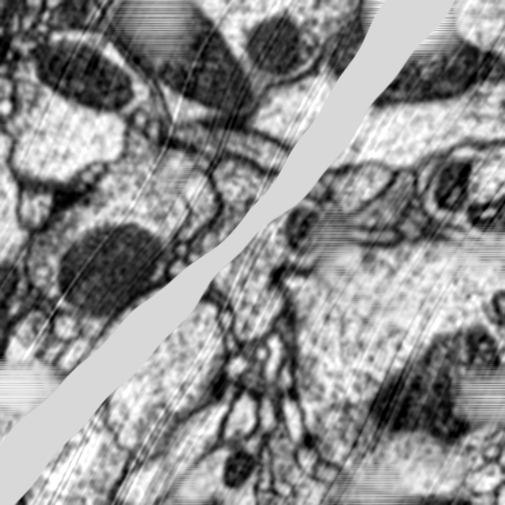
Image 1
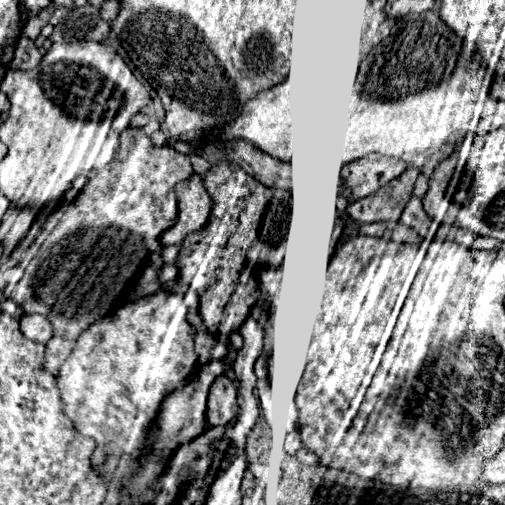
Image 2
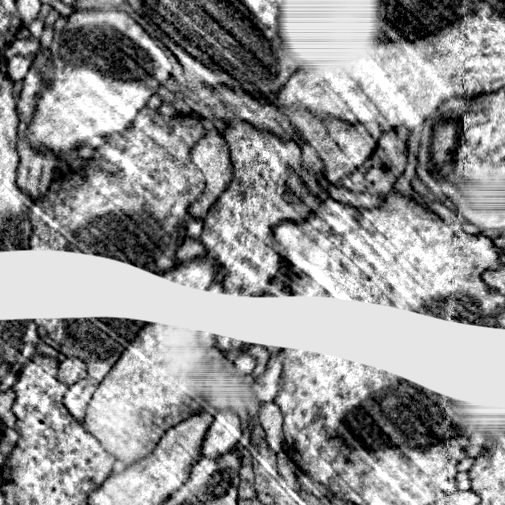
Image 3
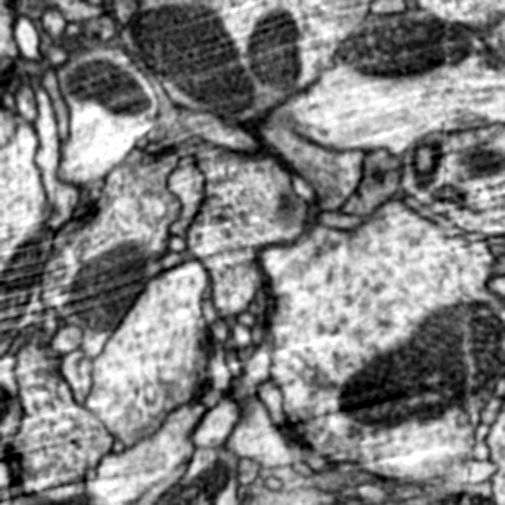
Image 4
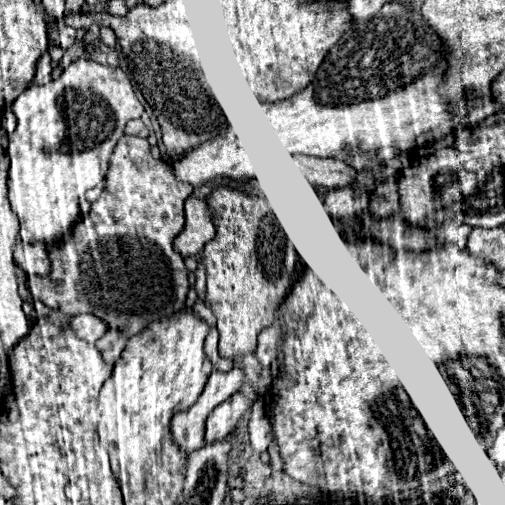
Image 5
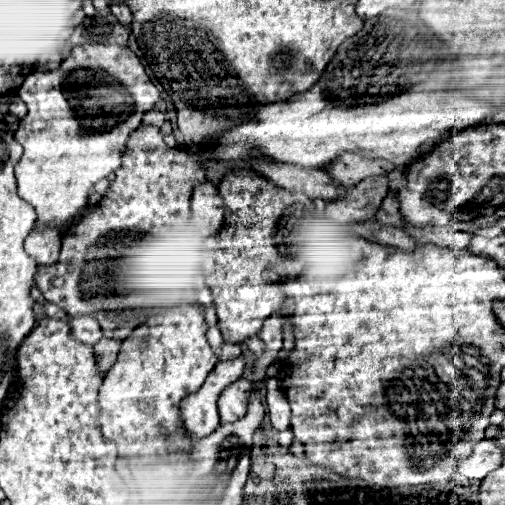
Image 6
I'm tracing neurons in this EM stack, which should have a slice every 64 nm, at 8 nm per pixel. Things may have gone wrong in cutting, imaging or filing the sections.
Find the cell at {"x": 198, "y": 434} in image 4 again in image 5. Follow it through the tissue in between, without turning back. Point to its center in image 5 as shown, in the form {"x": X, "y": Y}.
{"x": 221, "y": 423}

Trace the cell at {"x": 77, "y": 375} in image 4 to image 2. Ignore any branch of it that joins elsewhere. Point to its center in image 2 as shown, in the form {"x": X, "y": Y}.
{"x": 59, "y": 347}

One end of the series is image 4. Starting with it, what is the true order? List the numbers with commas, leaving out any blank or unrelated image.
4, 3, 1, 2, 6, 5

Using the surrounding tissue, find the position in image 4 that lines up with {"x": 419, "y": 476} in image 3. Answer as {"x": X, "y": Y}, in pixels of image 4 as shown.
{"x": 439, "y": 445}

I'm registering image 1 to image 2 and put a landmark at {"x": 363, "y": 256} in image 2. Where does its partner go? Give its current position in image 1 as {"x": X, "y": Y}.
{"x": 355, "y": 263}

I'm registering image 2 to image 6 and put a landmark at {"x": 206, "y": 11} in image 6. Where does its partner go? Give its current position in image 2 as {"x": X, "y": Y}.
{"x": 192, "y": 9}

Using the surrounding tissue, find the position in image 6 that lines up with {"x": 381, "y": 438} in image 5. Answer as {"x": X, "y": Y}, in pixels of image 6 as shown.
{"x": 393, "y": 430}

